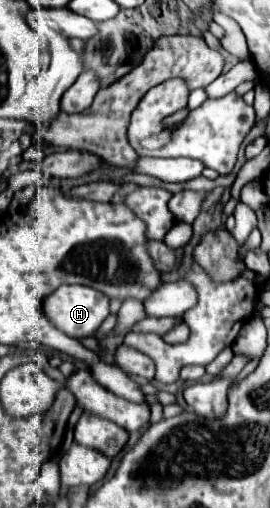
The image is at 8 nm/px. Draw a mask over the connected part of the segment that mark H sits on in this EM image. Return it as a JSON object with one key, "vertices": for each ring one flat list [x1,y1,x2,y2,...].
{"vertices":[[61,285,43,301,43,313,45,313,45,317,49,317,49,321,55,329,63,331,65,335,69,335,73,339,81,339,81,337,93,335,97,331,97,327,105,321,105,317,109,315,109,299,91,287]]}

